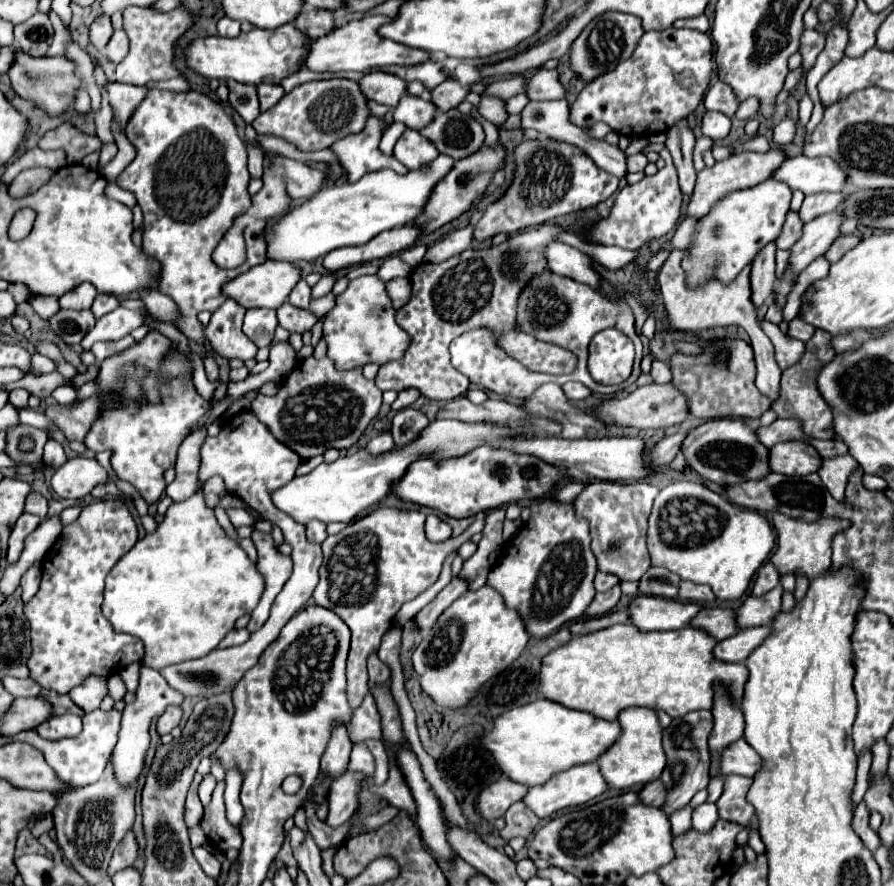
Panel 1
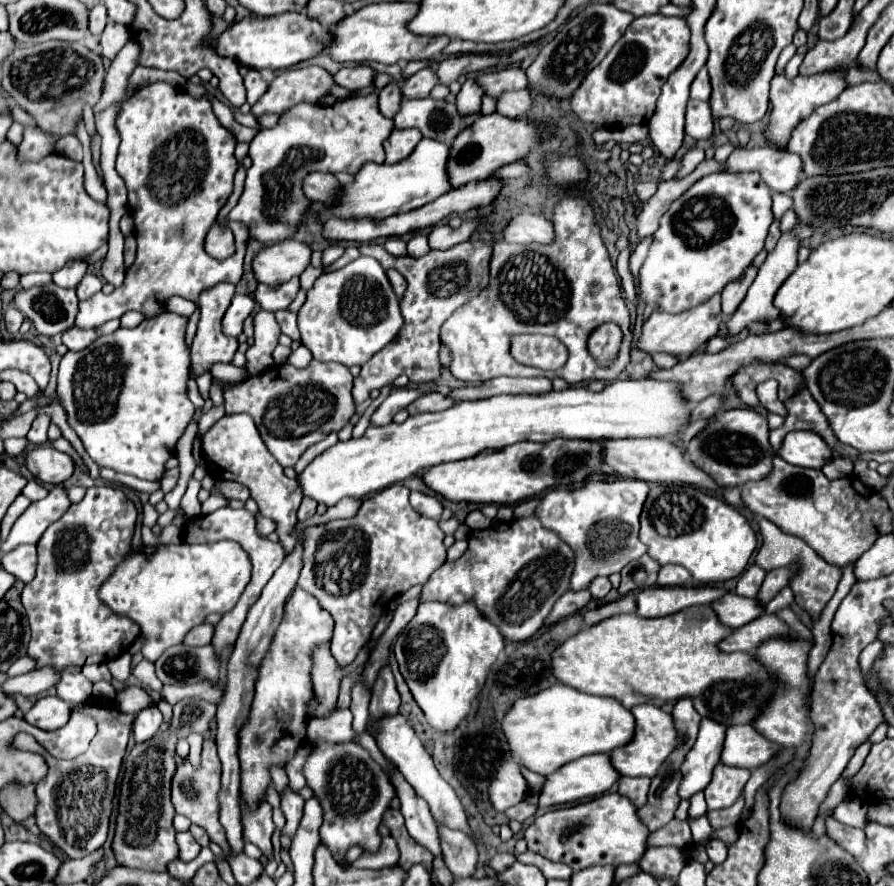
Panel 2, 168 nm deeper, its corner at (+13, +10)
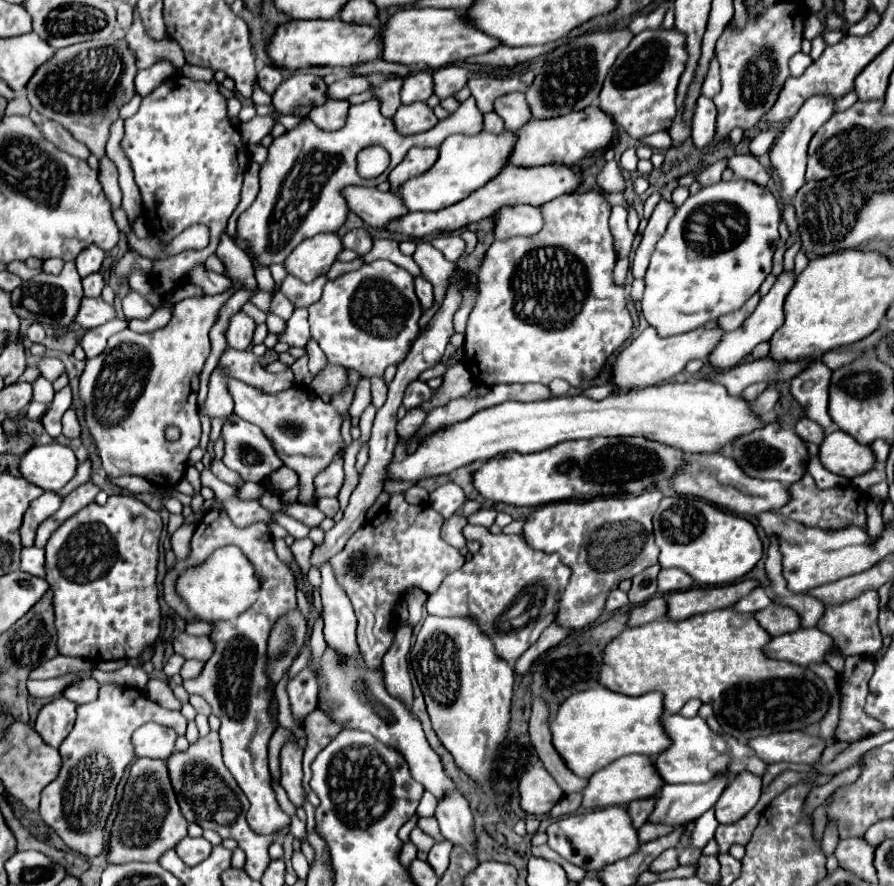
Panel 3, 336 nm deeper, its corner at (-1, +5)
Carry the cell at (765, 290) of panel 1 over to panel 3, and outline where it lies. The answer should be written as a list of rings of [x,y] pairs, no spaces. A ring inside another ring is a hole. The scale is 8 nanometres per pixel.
[[[754,293],[754,295],[744,303],[744,307],[740,307],[738,311],[732,311],[732,313],[720,317],[720,319],[718,319],[718,327],[724,329],[724,331],[734,331],[734,329],[738,329],[738,327],[752,315],[752,311],[756,309],[758,301],[760,301],[760,295]]]

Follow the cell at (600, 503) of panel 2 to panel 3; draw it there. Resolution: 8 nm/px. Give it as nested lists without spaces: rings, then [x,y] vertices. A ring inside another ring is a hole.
[[[644,491],[642,495],[626,499],[598,497],[590,501],[558,501],[546,503],[530,513],[522,529],[526,543],[536,551],[558,553],[562,563],[572,569],[570,583],[562,593],[556,613],[558,625],[572,631],[588,627],[604,613],[608,593],[616,589],[622,579],[632,579],[658,563],[652,515],[662,497],[662,491]]]

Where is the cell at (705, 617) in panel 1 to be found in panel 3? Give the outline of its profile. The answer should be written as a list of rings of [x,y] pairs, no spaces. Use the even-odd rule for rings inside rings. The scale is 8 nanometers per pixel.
[[[768,605],[764,611],[756,613],[756,619],[772,637],[800,629],[800,615],[786,605]]]

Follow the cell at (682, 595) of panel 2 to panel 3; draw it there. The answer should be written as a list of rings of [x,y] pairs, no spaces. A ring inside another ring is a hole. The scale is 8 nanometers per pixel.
[[[744,579],[724,587],[692,587],[686,591],[676,591],[668,595],[668,617],[670,619],[688,619],[698,613],[708,613],[714,609],[732,607],[740,597],[756,589],[760,581]]]

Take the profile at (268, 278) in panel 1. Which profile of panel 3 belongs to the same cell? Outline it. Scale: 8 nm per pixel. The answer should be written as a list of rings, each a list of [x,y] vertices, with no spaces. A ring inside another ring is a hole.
[[[320,233],[300,243],[300,247],[288,255],[284,265],[290,275],[310,283],[312,279],[328,273],[342,249],[342,239],[336,233]]]

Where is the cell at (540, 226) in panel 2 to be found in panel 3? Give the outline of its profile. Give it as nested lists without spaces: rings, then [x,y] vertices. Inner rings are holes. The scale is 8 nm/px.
[[[506,205],[500,207],[494,215],[494,237],[508,239],[516,235],[534,235],[544,225],[538,207],[532,205]]]

